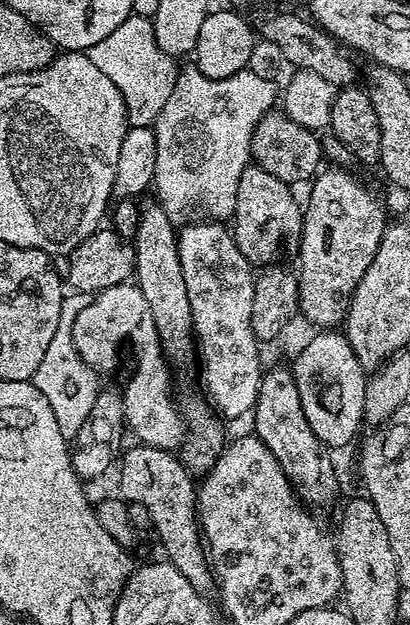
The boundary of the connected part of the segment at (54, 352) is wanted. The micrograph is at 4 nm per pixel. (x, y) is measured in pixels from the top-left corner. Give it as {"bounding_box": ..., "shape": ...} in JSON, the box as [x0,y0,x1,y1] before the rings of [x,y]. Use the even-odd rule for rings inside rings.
{"bounding_box":[32,292,100,439],"shape":[[[75,292],[71,296],[67,296],[62,302],[58,330],[56,335],[52,335],[52,344],[48,346],[48,351],[40,362],[40,367],[36,367],[36,375],[32,379],[40,395],[44,395],[44,399],[48,399],[52,407],[52,415],[56,415],[56,424],[60,426],[60,435],[68,439],[77,436],[100,392],[99,374],[83,363],[72,339],[74,320],[86,306],[88,297],[82,292]]]}

